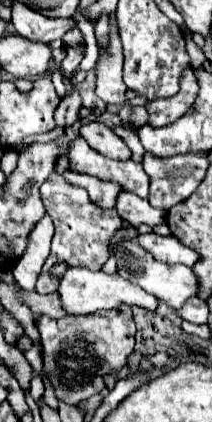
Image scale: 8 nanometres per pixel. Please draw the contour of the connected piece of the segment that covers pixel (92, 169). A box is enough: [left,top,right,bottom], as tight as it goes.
[68,135,150,197]

